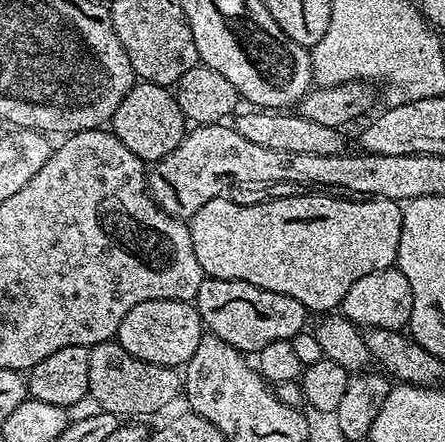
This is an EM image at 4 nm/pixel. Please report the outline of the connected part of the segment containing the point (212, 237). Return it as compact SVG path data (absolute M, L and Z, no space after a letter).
M340 194L312 195L316 196L280 196L261 204L235 204L223 195L206 202L190 221L194 258L198 258L198 266L202 266L205 277L250 282L262 290L274 290L298 298L309 313L328 314L339 309L350 286L354 286L358 278L366 278L366 274L395 265L404 217L397 201L345 198Z

